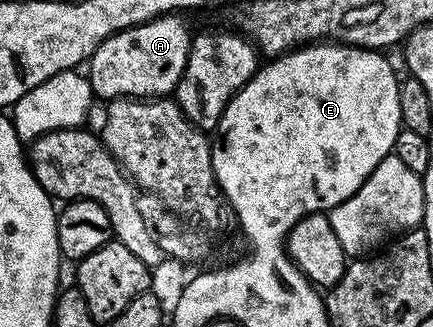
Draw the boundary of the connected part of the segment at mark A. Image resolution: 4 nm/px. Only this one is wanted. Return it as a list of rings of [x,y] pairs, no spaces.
[[[162,16],[129,30],[120,30],[88,59],[87,77],[98,99],[157,100],[176,91],[189,59],[191,33],[177,16]]]

